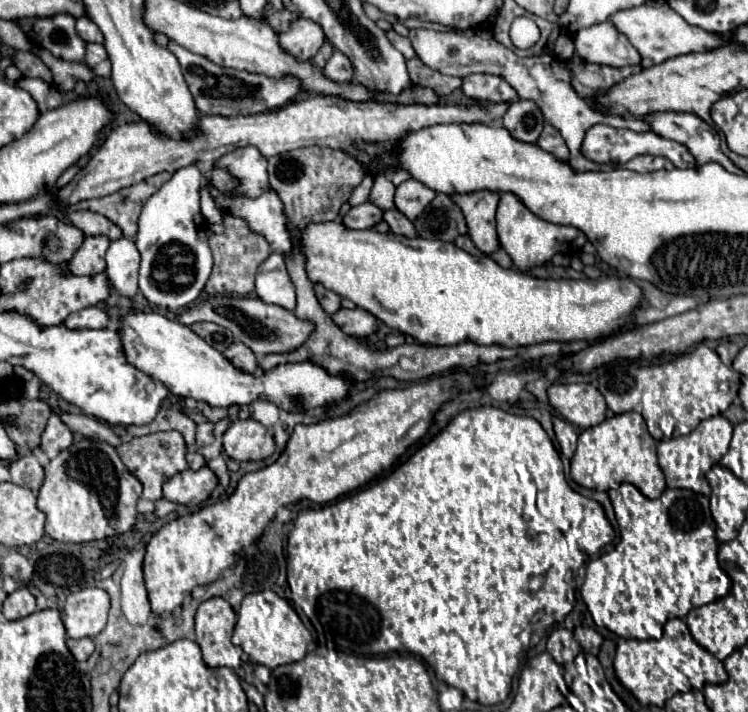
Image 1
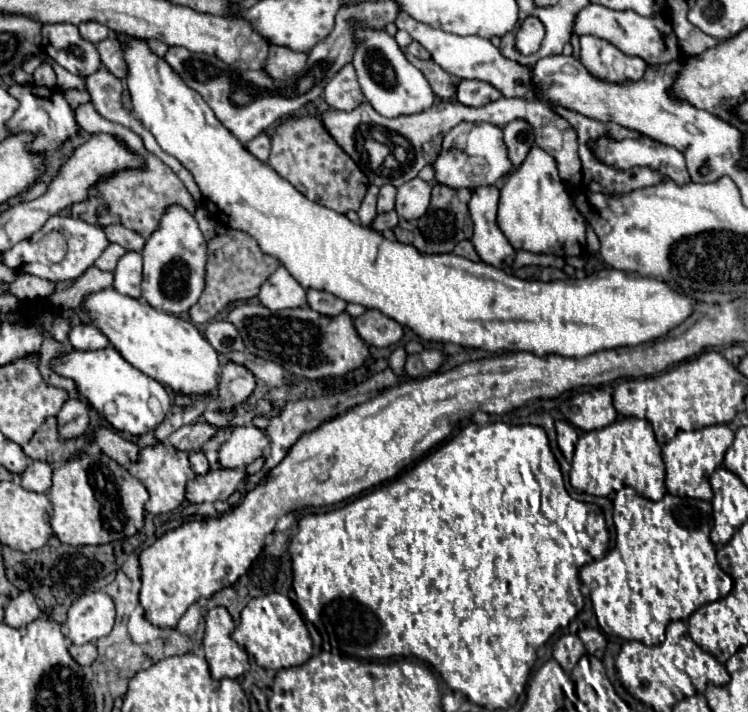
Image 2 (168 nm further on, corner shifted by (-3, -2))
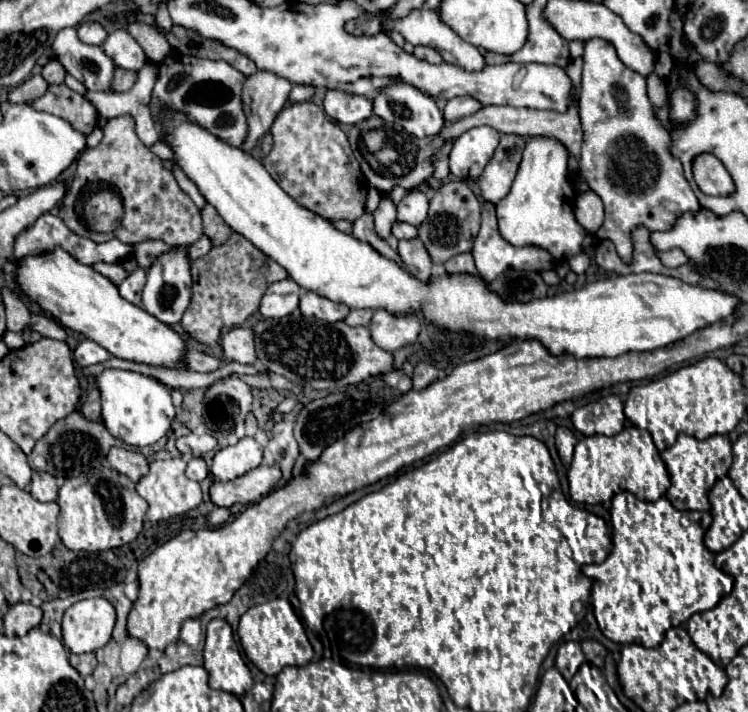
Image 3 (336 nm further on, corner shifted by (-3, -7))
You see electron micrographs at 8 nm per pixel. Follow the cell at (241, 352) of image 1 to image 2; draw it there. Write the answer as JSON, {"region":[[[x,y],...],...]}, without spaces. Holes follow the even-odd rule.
{"region":[[[232,362],[224,364],[220,372],[220,388],[218,388],[222,392],[214,392],[216,408],[224,412],[232,412],[238,404],[250,398],[254,386],[256,386],[256,378],[244,366]]]}

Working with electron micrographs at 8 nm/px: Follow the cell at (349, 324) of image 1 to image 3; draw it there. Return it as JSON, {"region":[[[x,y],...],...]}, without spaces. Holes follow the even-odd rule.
{"region":[[[378,309],[370,321],[370,333],[374,343],[384,351],[396,351],[412,345],[420,333],[422,321],[418,315],[396,317],[384,309]]]}

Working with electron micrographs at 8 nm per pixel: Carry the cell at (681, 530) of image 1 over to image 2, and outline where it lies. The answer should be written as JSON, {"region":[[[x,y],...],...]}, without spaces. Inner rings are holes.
{"region":[[[622,488],[614,496],[613,509],[613,520],[616,524],[616,546],[604,556],[604,560],[594,560],[594,562],[580,568],[580,580],[590,588],[594,614],[602,632],[608,635],[620,636],[624,640],[638,640],[638,642],[648,644],[648,646],[660,644],[664,640],[664,630],[672,620],[686,620],[696,608],[700,608],[704,604],[710,604],[714,600],[720,600],[732,590],[732,578],[716,564],[716,550],[714,550],[714,544],[710,542],[710,530],[712,530],[712,504],[710,502],[680,498],[680,496],[670,496],[670,494],[666,494],[658,502],[652,502],[652,500],[640,496],[634,488]]]}

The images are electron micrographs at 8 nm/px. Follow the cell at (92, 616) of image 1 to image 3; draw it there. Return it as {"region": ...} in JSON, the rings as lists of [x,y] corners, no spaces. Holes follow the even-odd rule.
{"region":[[[96,597],[74,603],[62,619],[62,643],[72,653],[90,653],[110,641],[116,611],[110,601]]]}

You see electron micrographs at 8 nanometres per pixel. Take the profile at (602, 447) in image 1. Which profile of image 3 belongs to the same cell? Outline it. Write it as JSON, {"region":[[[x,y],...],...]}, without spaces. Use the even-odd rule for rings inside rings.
{"region":[[[626,427],[614,437],[592,435],[578,441],[568,471],[568,483],[570,483],[570,497],[576,503],[594,505],[594,503],[606,503],[614,495],[625,491],[633,493],[643,501],[656,501],[668,491],[670,477],[652,441],[652,435],[638,427]],[[608,465],[612,467],[608,469]]]}

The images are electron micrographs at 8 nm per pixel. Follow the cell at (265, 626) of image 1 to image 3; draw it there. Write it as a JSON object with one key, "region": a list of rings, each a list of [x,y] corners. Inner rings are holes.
{"region":[[[274,599],[262,605],[250,607],[238,625],[238,637],[246,657],[266,675],[278,675],[284,667],[302,667],[308,665],[314,651],[306,637],[300,617],[292,611],[292,605],[286,599]]]}

